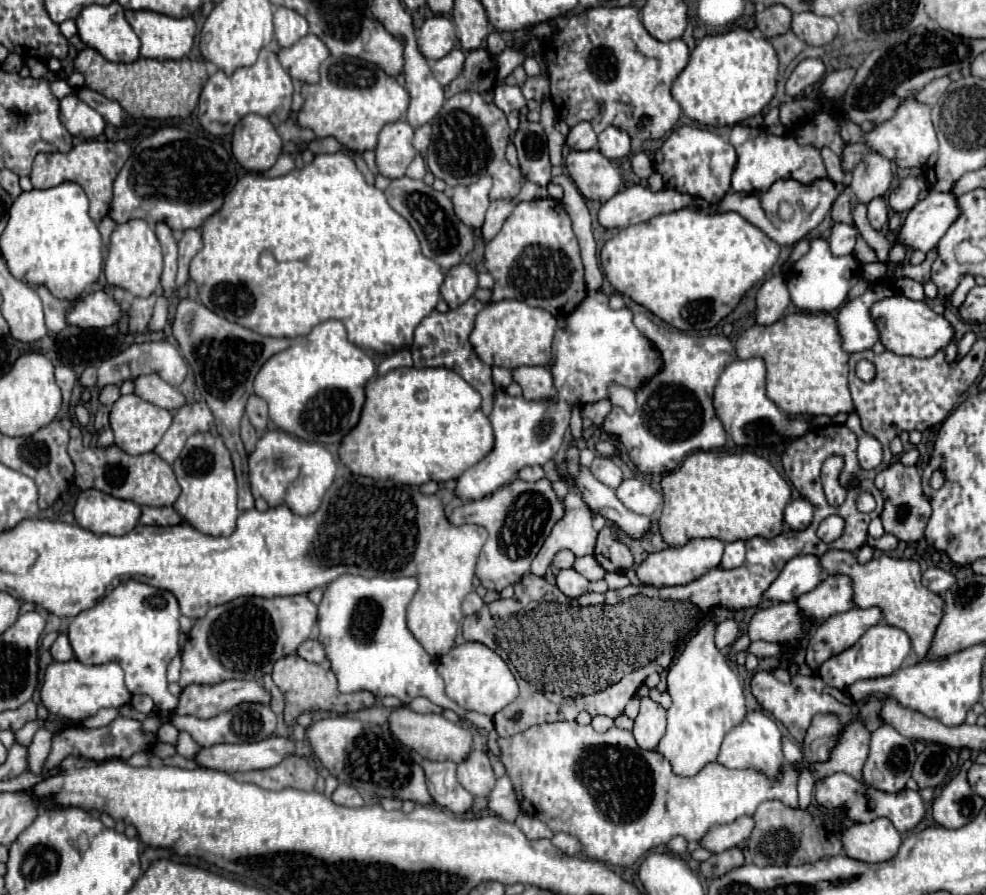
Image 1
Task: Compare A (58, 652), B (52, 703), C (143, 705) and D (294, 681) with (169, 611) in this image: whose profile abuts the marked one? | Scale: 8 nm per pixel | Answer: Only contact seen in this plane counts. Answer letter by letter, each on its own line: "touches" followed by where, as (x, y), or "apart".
A: touches (70, 643)
B: touches (105, 663)
C: touches (146, 695)
D: apart

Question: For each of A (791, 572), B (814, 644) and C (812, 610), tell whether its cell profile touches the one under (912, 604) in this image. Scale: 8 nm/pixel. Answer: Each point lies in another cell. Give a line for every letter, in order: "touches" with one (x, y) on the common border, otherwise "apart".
A: touches (820, 566)
B: touches (871, 607)
C: touches (851, 583)

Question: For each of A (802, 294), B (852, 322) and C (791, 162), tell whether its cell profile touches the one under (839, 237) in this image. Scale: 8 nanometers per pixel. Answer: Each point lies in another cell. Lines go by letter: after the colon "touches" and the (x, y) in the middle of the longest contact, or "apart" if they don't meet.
A: touches (832, 252)
B: apart
C: apart

